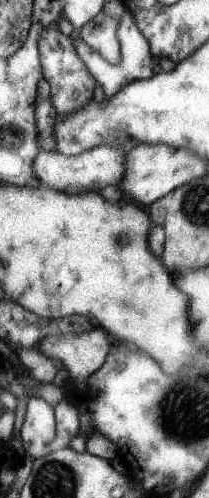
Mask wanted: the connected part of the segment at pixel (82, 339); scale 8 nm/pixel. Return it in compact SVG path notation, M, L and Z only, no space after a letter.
M96 326L82 334L72 332L47 336L43 338L37 349L44 356L54 360L54 363L57 363L58 366L64 366L68 369L70 376L77 382L80 396L87 388L88 379L104 364L110 348L106 336L105 330L100 326Z

